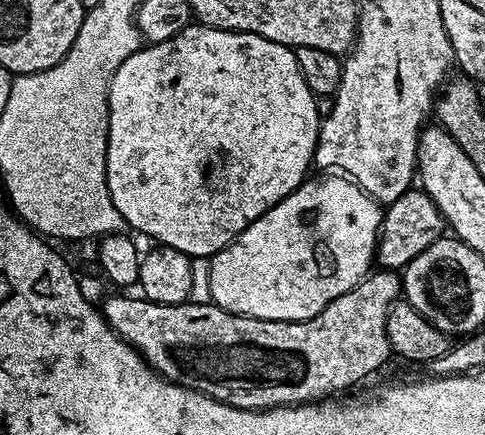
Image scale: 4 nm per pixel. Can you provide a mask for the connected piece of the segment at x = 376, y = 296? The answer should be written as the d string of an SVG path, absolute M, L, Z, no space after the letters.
M376 269L364 276L358 285L354 285L346 293L342 293L342 297L338 297L334 301L330 301L330 305L326 305L326 309L322 309L322 313L318 313L309 319L302 321L294 321L287 323L286 321L270 321L269 319L255 319L249 315L231 315L226 309L217 307L215 303L209 301L206 303L175 303L174 305L162 305L161 303L152 303L149 299L143 297L135 297L131 299L131 294L116 293L120 295L112 295L105 301L102 306L102 314L111 327L116 330L147 361L152 370L157 375L168 379L171 383L176 383L179 387L190 387L200 391L204 395L208 395L212 399L216 399L219 403L229 403L232 407L237 407L243 411L268 411L272 407L295 407L301 403L311 403L318 401L323 397L329 396L331 393L340 393L343 387L352 387L355 383L363 381L367 375L372 375L387 359L392 355L392 346L386 337L386 317L390 305L401 298L402 295L402 279L395 270L392 269Z

